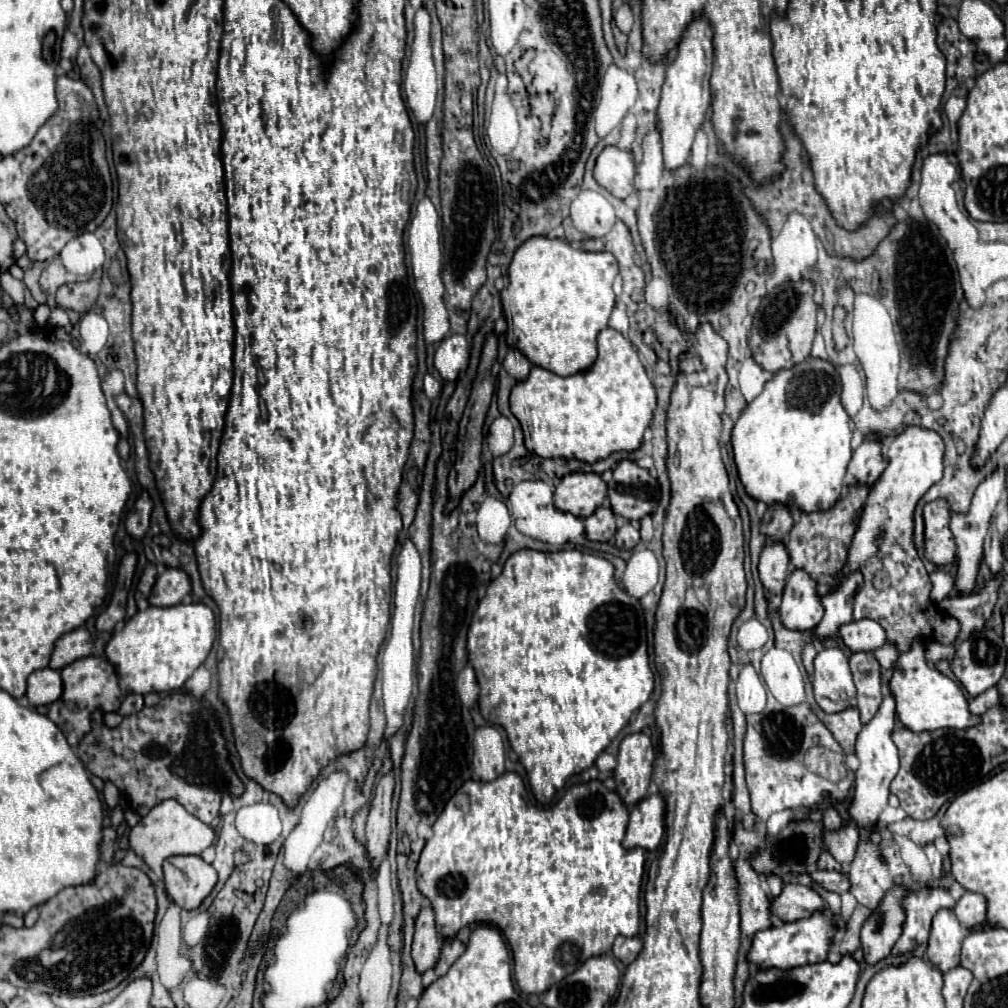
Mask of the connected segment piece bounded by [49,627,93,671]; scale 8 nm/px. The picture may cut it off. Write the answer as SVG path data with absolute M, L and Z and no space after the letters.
M79 627L71 633L65 633L57 645L55 645L55 651L51 655L51 663L49 667L51 669L63 669L65 665L81 659L81 657L87 657L91 655L91 649L93 649L93 641L91 641L91 635L85 627Z

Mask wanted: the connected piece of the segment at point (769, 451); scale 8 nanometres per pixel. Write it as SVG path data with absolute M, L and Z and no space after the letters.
M807 357L791 369L781 369L765 383L761 395L757 395L747 409L743 409L739 421L733 427L733 453L739 471L739 479L745 491L771 505L771 501L783 501L797 505L801 511L829 509L841 495L845 485L847 465L851 461L851 417L841 405L841 377L837 367L827 359Z

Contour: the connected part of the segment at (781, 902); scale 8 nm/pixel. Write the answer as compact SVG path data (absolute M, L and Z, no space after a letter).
M785 883L781 895L773 899L771 911L781 921L807 919L817 911L825 909L823 897L813 887L803 887L799 883Z

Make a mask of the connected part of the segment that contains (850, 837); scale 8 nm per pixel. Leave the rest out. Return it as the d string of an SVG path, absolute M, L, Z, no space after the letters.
M845 825L839 831L823 831L823 841L839 863L849 865L855 859L859 847L859 831L855 825Z

